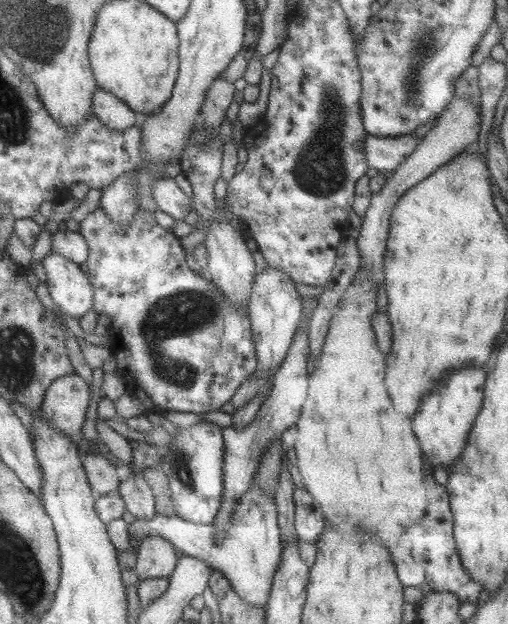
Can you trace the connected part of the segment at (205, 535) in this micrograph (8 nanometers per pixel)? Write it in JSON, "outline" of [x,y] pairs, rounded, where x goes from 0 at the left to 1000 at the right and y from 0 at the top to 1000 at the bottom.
{"outline":[[[492,774],[490,785],[461,808],[461,819],[455,819],[455,841],[447,848],[423,848],[409,841],[394,841],[362,835],[346,825],[329,827],[323,824],[303,824],[289,833],[264,833],[252,841],[254,862],[280,865],[289,859],[309,859],[331,867],[343,878],[358,883],[360,889],[372,889],[402,897],[419,912],[437,917],[437,921],[451,931],[461,950],[490,970],[522,973],[528,963],[530,947],[535,938],[547,901],[555,888],[555,870],[551,869],[551,851],[545,843],[545,819],[539,796],[524,793]]]}

